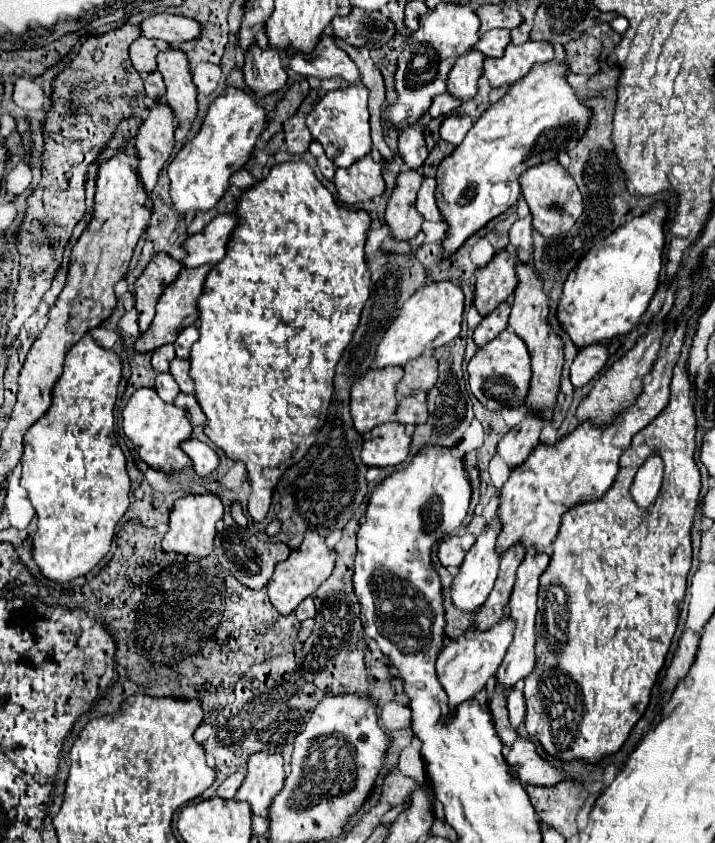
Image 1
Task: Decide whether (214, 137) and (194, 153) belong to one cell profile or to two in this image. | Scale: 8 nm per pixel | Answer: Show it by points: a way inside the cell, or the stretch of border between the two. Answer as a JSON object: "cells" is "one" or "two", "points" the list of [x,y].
{"cells":"one","points":[[213,161],[197,157]]}

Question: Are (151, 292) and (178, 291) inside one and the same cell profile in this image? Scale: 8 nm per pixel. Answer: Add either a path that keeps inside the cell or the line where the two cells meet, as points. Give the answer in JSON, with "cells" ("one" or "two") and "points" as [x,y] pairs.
{"cells":"two","points":[[140,333],[146,332],[149,329],[156,314],[159,298],[165,292],[165,288],[177,279],[182,267]]}

